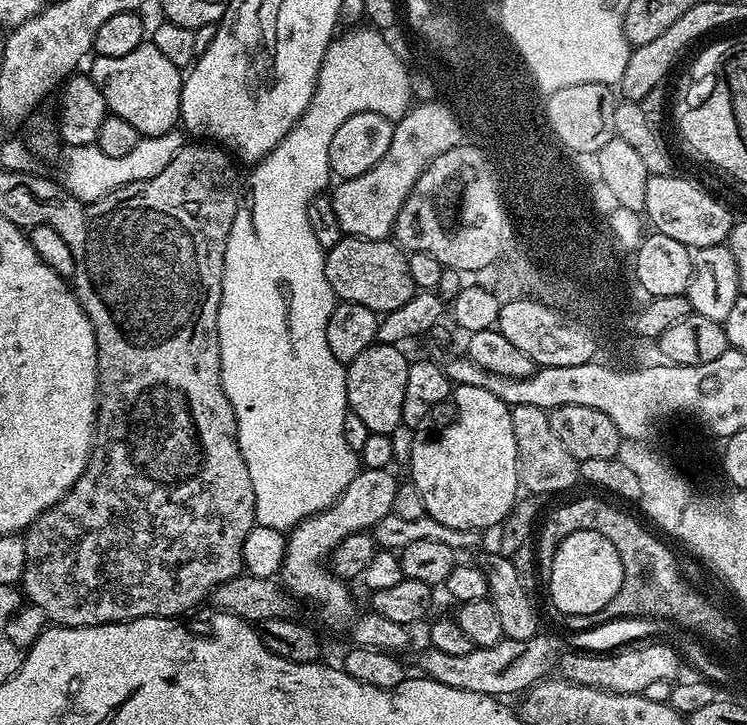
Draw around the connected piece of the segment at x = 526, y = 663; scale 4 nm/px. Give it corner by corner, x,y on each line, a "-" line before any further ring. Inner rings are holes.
537,634
525,640
499,640
494,646
472,647
470,654
446,654
428,646
420,656
420,668
429,680
442,682
442,686
454,686
454,690
470,690
474,694
486,694
497,698
519,697
534,684
551,677
558,664
562,649
548,636

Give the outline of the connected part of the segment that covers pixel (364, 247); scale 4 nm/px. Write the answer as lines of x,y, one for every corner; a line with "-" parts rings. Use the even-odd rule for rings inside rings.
345,235
338,246
327,249
324,269
326,282
330,282
330,290
337,301
366,306
366,310
374,310
378,314
398,310
410,302
418,291
414,278
410,278
410,266
404,249
391,239
367,240

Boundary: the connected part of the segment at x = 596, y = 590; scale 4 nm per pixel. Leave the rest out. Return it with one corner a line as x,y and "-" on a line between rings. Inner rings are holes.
578,530
574,534
567,536
558,546
557,553
554,554
552,568
546,572
548,578
548,592
552,595
552,604
564,616
578,615
587,618
595,612
603,612
606,602
618,594
618,590
624,581
624,571
622,570
622,558
620,551
602,534
594,530

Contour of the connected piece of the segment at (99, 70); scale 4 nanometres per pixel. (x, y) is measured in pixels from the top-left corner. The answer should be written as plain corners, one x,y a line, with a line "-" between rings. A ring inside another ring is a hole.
145,42
138,46
138,50
130,50
130,54
121,54
119,58
96,56
93,61
90,75
94,86
98,86
98,90
102,90
102,98
106,98
109,113
118,118
126,118
126,122
130,122
130,126
134,126
134,130
138,130
141,137
166,134
181,123
180,99
184,85
182,69
166,59
159,52
158,46

